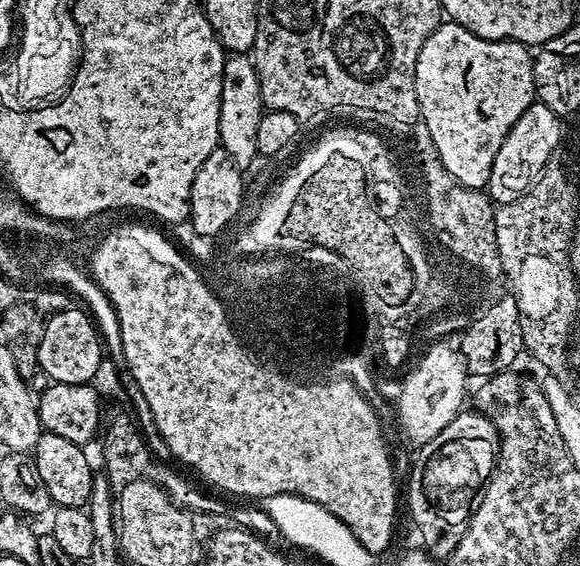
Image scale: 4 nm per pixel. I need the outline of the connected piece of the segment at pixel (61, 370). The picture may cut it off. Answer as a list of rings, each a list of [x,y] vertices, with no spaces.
[[[70,307],[52,314],[45,322],[43,340],[39,342],[39,370],[59,385],[87,385],[101,369],[103,338],[84,308]]]

